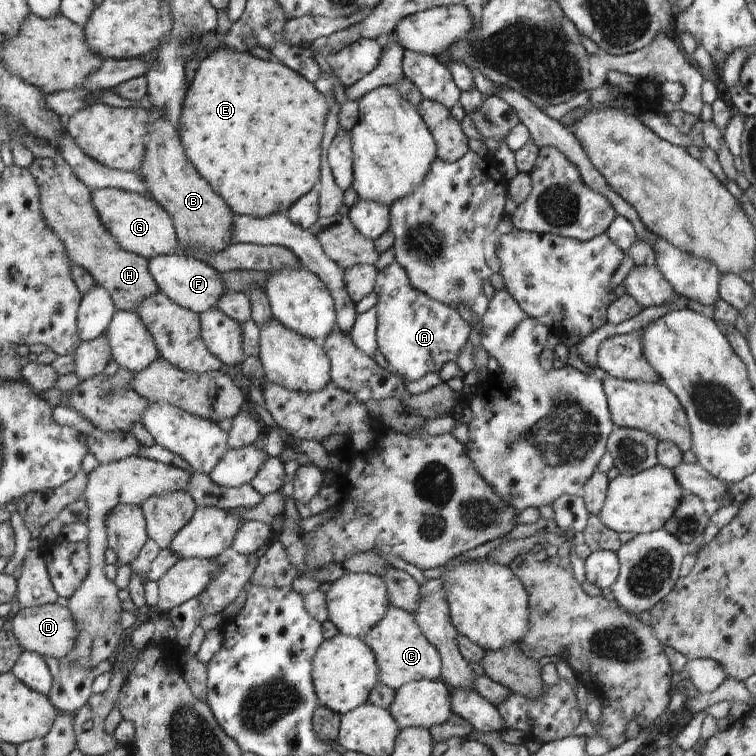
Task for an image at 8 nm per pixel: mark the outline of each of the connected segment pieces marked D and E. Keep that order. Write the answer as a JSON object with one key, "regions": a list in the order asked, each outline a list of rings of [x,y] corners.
{"regions":[[[[56,603],[20,610],[13,617],[13,631],[16,633],[24,650],[32,651],[46,658],[68,658],[77,647],[79,626],[72,609]]],[[[218,46],[201,62],[190,85],[181,116],[181,135],[188,156],[226,200],[235,216],[262,218],[286,213],[320,178],[320,142],[328,108],[307,77],[278,60],[262,60],[244,50]]]]}

